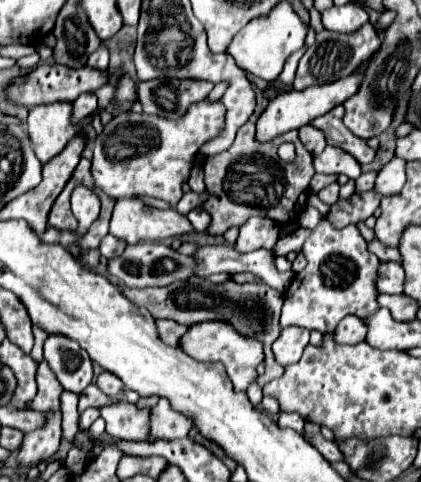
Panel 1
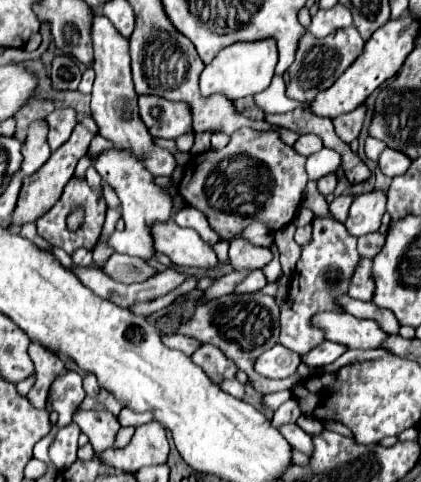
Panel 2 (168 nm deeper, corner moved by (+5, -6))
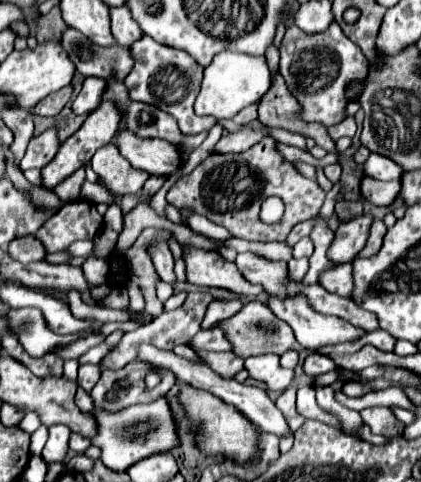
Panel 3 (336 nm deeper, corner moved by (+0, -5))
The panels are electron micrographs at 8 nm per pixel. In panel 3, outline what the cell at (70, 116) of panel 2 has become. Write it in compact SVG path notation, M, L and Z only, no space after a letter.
M56 127L44 131L38 137L32 137L28 147L26 147L26 153L20 161L20 171L28 171L30 167L42 169L48 161L54 159L58 147L60 147L60 143L58 143L58 137L56 137Z

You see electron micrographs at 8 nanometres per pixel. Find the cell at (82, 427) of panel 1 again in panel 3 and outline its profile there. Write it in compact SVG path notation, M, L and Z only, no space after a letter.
M64 425L48 427L48 441L46 441L46 447L42 451L42 457L46 463L64 459L66 451L68 451L68 437L70 437L68 427L64 427Z

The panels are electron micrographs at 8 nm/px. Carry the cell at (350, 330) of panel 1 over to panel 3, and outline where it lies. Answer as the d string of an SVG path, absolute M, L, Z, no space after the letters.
M314 351L314 353L310 353L310 355L304 359L302 369L304 369L304 373L306 373L308 377L318 377L318 375L324 375L324 373L328 373L328 371L334 371L336 365L334 365L332 359L328 359L328 357L324 357L324 355L320 355L320 353Z

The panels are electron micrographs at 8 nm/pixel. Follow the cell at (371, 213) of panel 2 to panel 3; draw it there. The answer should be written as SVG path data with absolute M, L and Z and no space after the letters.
M360 215L334 231L334 241L328 249L328 257L334 261L334 265L344 265L356 259L356 255L366 245L372 221L374 219L370 215Z

